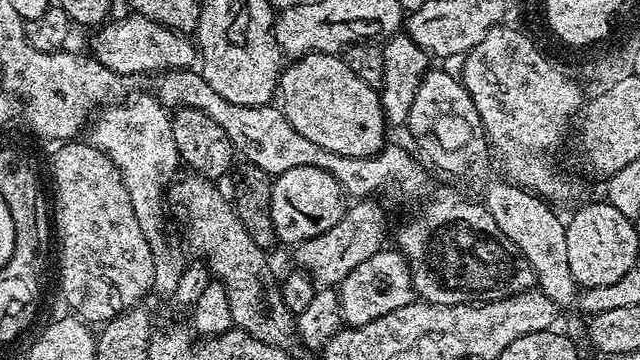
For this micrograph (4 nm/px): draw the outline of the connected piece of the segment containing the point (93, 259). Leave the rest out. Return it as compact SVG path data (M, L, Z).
M68 140L63 143L64 146L50 160L50 167L56 172L56 184L59 186L59 206L52 214L53 220L56 220L54 226L54 242L58 247L60 245L60 294L64 297L64 302L69 306L71 313L75 317L84 319L89 324L103 324L109 322L114 316L118 316L123 310L133 309L150 291L155 287L154 280L154 256L146 236L142 236L142 227L138 225L138 216L134 216L134 204L130 204L130 192L126 192L126 184L122 180L120 170L104 155L98 148L94 148L86 140Z

